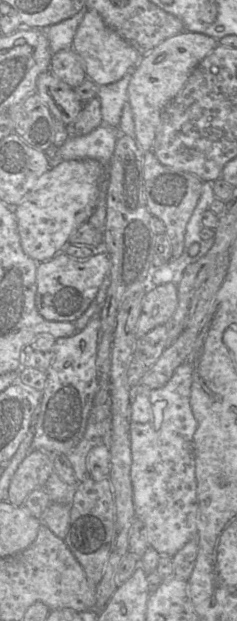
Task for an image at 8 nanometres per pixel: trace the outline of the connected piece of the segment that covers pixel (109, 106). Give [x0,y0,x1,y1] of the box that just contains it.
[98,66,136,129]

